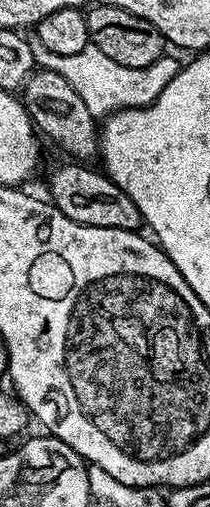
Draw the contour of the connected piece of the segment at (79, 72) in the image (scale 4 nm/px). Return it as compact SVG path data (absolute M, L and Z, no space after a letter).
M34 32L28 33L26 39L35 57L36 67L61 72L61 76L65 76L65 80L73 84L77 96L85 100L85 108L89 108L89 112L97 120L106 119L108 114L116 114L118 110L132 110L149 105L157 100L157 96L161 96L161 92L165 92L165 84L169 84L169 80L173 80L173 76L177 76L181 69L181 62L170 56L161 57L147 68L125 68L92 45L73 56L57 56L57 52L49 52L49 48L41 44L41 36Z

